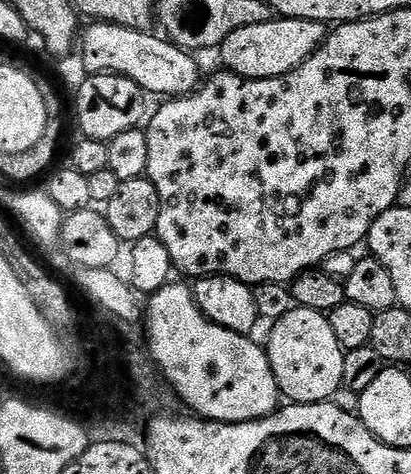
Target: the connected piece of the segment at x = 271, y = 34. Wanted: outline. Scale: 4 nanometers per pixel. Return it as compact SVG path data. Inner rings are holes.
M277 16L266 23L254 23L254 27L238 27L238 31L230 31L219 47L218 56L224 60L223 68L227 72L236 73L245 81L274 79L306 63L306 59L318 51L325 36L325 22Z

